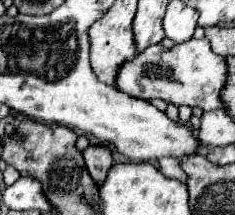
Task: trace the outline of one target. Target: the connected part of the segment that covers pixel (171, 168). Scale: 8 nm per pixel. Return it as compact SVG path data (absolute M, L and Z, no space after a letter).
M161 156L157 162L159 162L159 170L161 170L165 176L177 178L177 180L185 182L185 174L183 174L183 170L179 168L179 164L177 164L175 160L171 160L169 156Z

